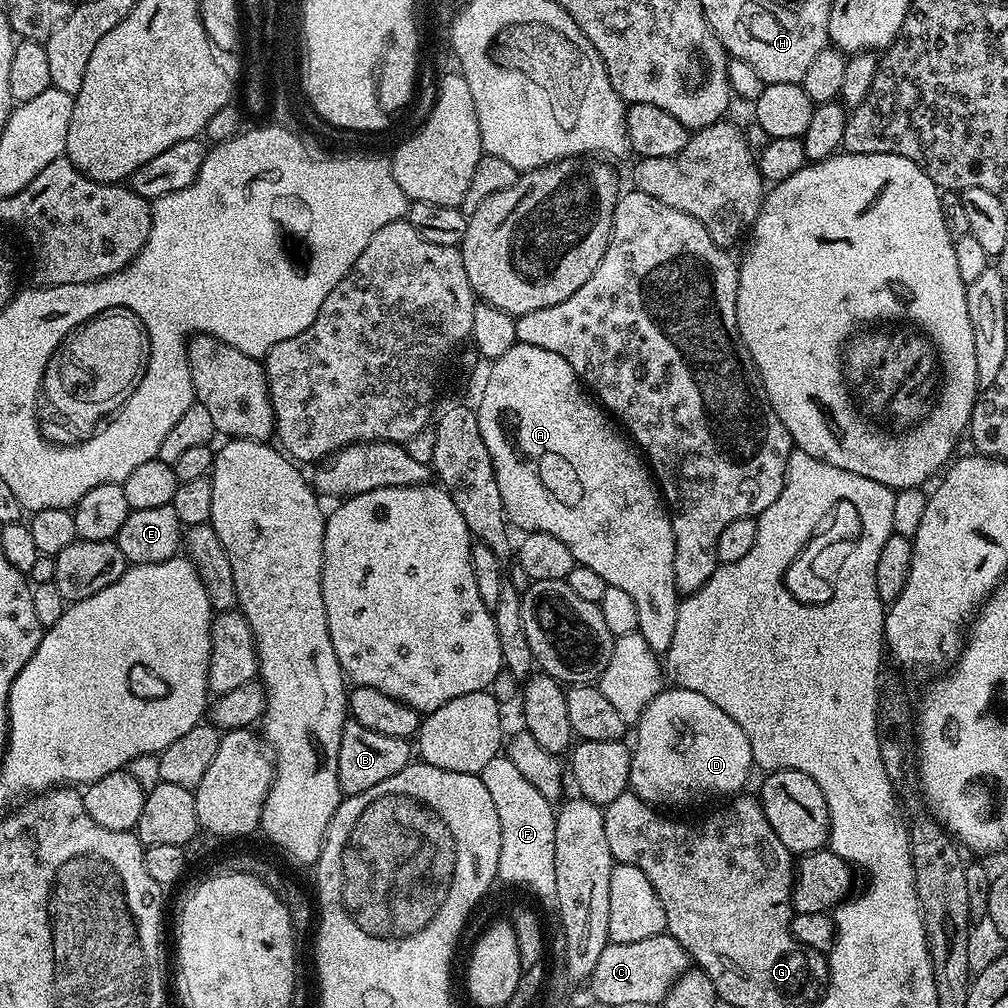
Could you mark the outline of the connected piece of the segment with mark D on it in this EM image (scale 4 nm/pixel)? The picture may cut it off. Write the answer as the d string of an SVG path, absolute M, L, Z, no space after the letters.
M668 686L661 690L646 706L639 720L635 721L636 744L632 748L632 765L628 783L631 791L642 797L647 804L664 806L660 804L684 804L695 796L724 796L732 798L745 791L744 783L748 775L754 772L752 751L742 726L718 710L710 698L705 698L694 690Z

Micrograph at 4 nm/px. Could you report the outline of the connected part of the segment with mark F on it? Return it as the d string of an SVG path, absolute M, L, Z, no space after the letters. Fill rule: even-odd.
M507 754L490 758L478 774L486 786L490 798L494 798L494 810L498 810L498 826L502 826L502 850L498 850L497 877L508 884L529 888L536 896L555 897L554 886L554 830L556 813L553 801L548 800L533 786Z

